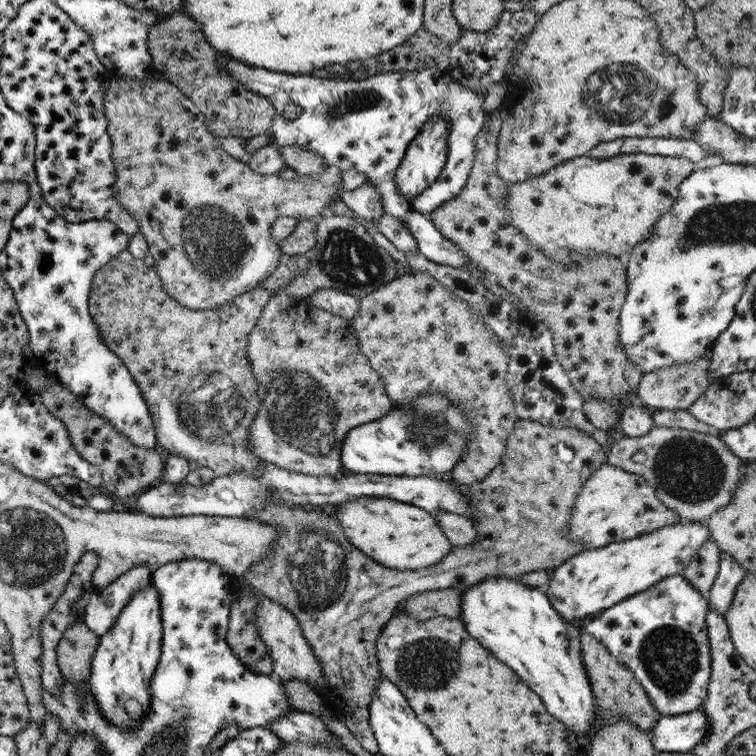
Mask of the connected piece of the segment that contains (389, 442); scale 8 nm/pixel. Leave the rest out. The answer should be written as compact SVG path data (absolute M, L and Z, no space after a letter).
M425 391L408 404L390 404L390 409L377 420L354 426L347 431L341 442L341 466L354 474L377 474L379 476L446 476L459 462L469 440L469 421L458 406L446 398L443 391Z

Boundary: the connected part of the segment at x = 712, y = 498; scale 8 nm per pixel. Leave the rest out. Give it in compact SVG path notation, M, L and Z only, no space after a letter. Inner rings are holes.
M655 426L639 437L624 436L613 441L606 463L642 476L665 508L682 520L700 522L731 502L737 482L750 470L749 461L735 457L719 437ZM635 452L643 452L645 460L634 462L631 458Z

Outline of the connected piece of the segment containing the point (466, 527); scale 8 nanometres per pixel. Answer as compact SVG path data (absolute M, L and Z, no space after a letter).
M441 510L431 514L437 519L437 525L452 546L471 546L476 542L478 535L470 519Z

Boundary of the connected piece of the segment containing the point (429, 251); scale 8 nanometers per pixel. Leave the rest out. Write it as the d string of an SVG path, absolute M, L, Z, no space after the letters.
M411 210L400 220L403 220L403 226L415 240L418 253L427 260L456 269L468 266L469 258L453 242L442 236L427 214Z

